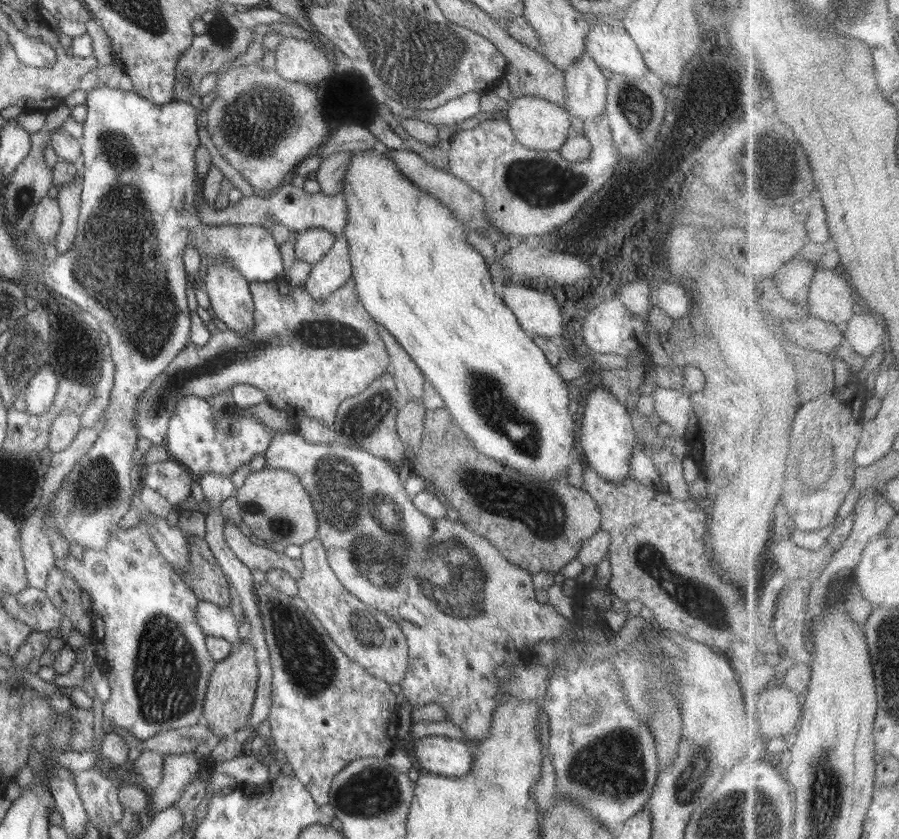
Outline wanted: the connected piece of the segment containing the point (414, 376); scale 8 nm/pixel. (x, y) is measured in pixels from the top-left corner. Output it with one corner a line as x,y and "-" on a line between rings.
381,324
378,326
379,335
389,352
390,369
392,375
398,383
398,392
404,401
422,400
425,387
425,376
410,358
410,355
398,344
398,341

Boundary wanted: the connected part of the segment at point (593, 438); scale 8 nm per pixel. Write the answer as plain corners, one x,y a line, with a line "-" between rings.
597,388
589,392
586,398
586,406
584,408
584,418
582,418
582,426
578,430
578,440
580,446
586,456
586,461
592,469
594,469
602,478
608,482
618,484
621,480
630,476
630,459
634,449
639,445
634,444
635,426
634,420
631,419
631,413
626,404
621,403
610,391
606,388

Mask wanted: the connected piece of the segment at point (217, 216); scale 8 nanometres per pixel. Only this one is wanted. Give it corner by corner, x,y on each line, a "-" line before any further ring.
198,145
195,152
196,159
196,195
195,207
197,208
197,215
204,224
223,226
223,225
254,225
255,227
262,226
266,223
269,216
276,221
276,223
286,226
288,230
300,232
312,228
320,228
330,231
334,235
342,234
346,228
347,220
347,206
342,192
336,196
326,196
324,193
310,194
303,188
294,186
289,180
285,181
280,187
276,188
269,196
262,196
261,194
253,194
250,197
242,197
237,203
232,203
231,206
225,209
215,209
214,206
207,204
203,198
203,181
208,169
210,168
212,160
210,153
204,145

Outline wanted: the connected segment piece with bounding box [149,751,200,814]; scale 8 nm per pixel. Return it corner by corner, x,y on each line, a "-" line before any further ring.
194,751
163,756
163,777
158,788
151,791
149,801
152,814
160,812
182,796
200,769
200,756

